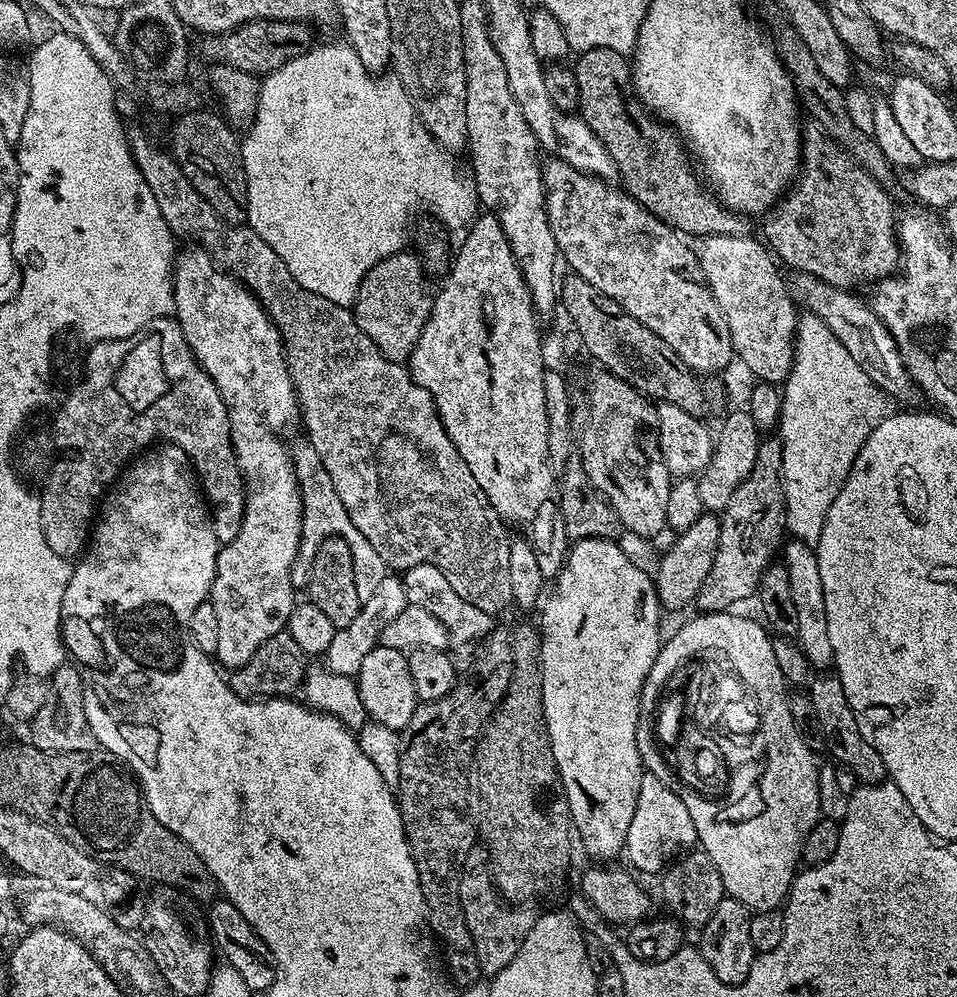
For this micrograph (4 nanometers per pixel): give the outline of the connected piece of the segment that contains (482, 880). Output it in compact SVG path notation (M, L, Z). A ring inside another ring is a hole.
M477 842L466 854L466 862L462 866L462 874L458 882L458 898L462 902L462 914L466 918L466 926L470 926L470 934L474 938L474 950L478 950L478 966L485 977L496 976L518 954L526 934L534 926L538 912L532 906L513 906L501 896L492 877L492 865L488 859L488 850L483 843Z

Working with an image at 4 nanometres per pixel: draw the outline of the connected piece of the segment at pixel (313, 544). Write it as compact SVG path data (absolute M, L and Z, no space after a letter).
M300 438L296 445L291 445L290 455L296 466L296 480L300 483L300 496L304 507L300 549L292 563L293 589L307 589L318 546L322 546L326 538L340 536L350 546L350 554L354 558L354 586L360 588L361 601L368 600L370 594L374 594L380 579L386 575L384 559L377 554L374 546L370 546L370 542L366 542L366 538L362 538L358 526L354 526L346 506L342 506L342 498L338 498L338 490L334 490L334 482L330 482L330 474L326 474L326 466L322 466L322 458L318 458L318 450L314 450L314 446L309 444L307 439Z

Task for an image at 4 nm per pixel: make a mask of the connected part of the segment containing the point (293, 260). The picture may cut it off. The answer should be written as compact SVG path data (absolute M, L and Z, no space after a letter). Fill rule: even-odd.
M340 42L340 44L326 44L322 48L320 46L313 47L312 51L302 54L298 58L294 58L290 62L286 62L286 66L282 66L278 70L269 72L267 76L263 77L260 85L260 101L256 107L256 120L253 122L251 128L247 129L246 135L243 137L240 145L240 153L244 159L244 173L248 176L248 222L247 227L251 228L253 232L257 232L262 239L267 242L269 246L274 250L274 254L278 254L278 258L282 258L286 262L286 270L290 270L290 274L298 282L298 286L302 286L307 292L313 292L318 294L322 298L326 298L330 302L335 304L342 304L345 306L351 305L356 299L356 291L358 286L362 282L362 278L367 272L369 272L375 264L382 262L388 256L393 256L396 252L405 251L406 245L404 244L408 240L408 227L412 224L412 215L415 214L416 208L420 208L423 204L429 204L430 207L436 211L436 216L445 224L448 228L460 228L464 230L471 225L474 219L474 213L478 208L478 201L474 195L473 189L470 187L469 181L460 177L460 172L456 169L456 164L451 155L445 152L439 144L436 143L436 139L424 129L424 124L418 118L418 114L414 110L414 106L410 102L410 98L406 94L406 90L401 86L400 81L396 79L395 75L388 74L383 78L377 79L373 73L366 70L366 66L362 66L362 58L358 58L358 54L354 54L354 50L346 42Z

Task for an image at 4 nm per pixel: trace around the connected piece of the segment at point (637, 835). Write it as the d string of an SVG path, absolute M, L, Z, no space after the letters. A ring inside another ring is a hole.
M645 772L640 778L638 806L634 806L634 818L630 821L630 830L626 834L624 843L626 857L628 856L629 860L627 863L637 873L660 874L681 854L695 849L697 844L694 818L690 818L690 810L686 810L686 802L682 802L680 794L672 788L669 781Z

